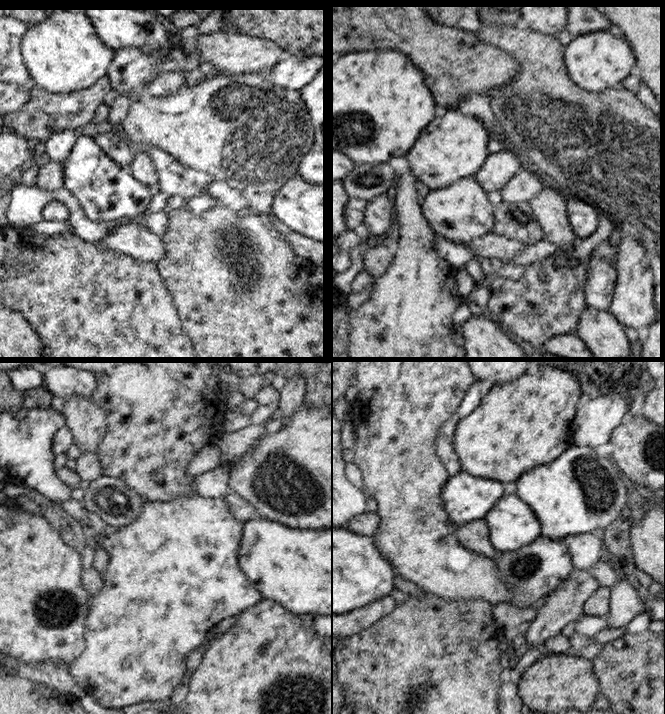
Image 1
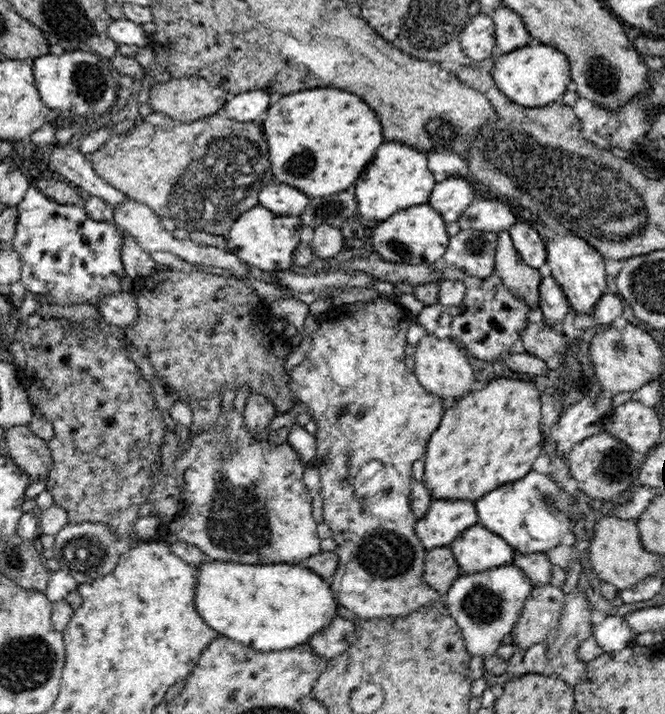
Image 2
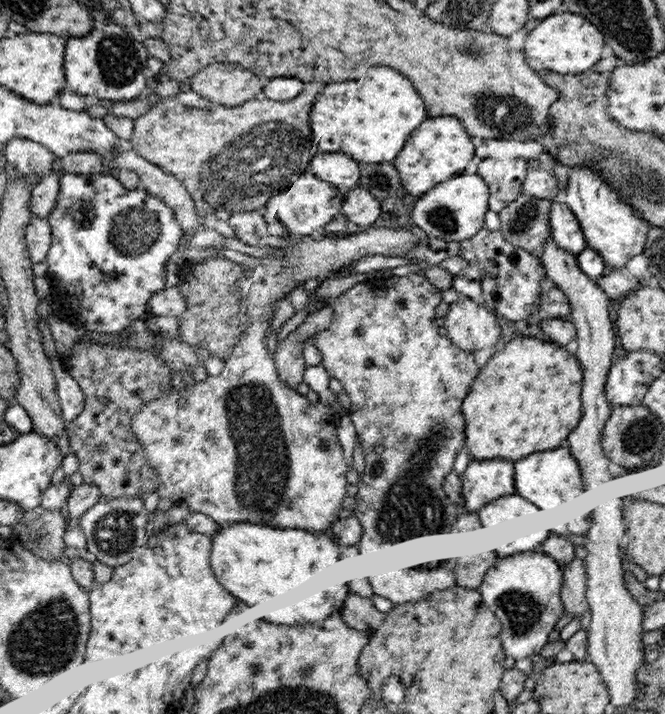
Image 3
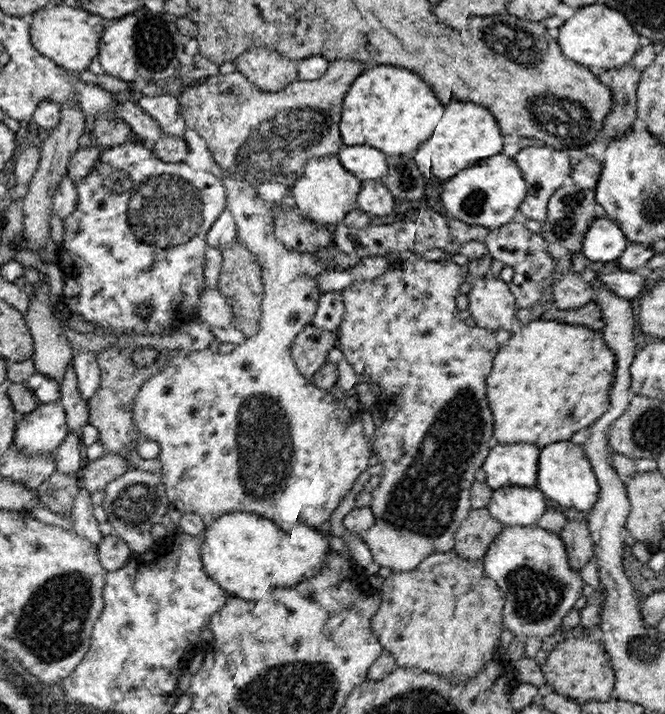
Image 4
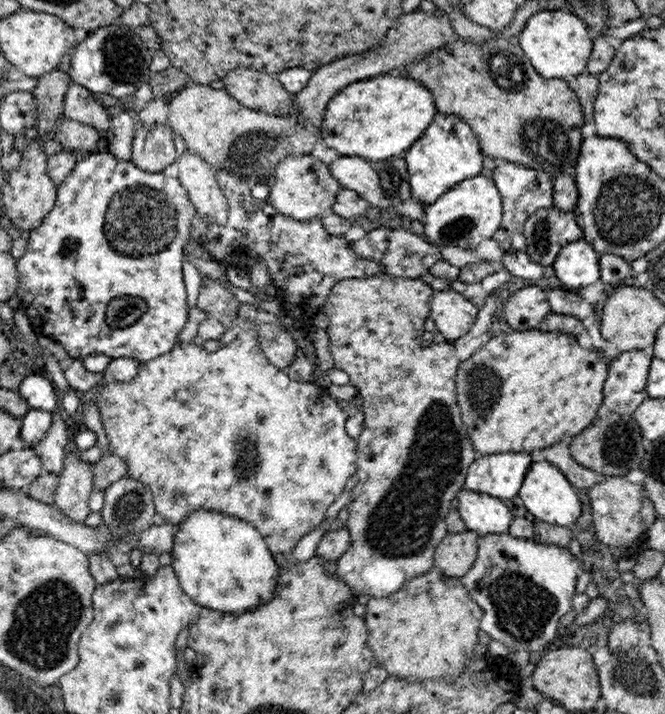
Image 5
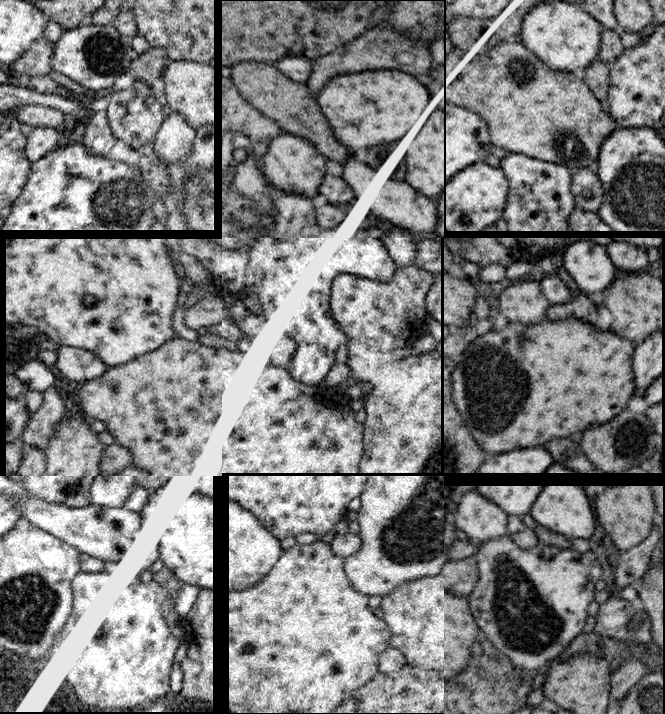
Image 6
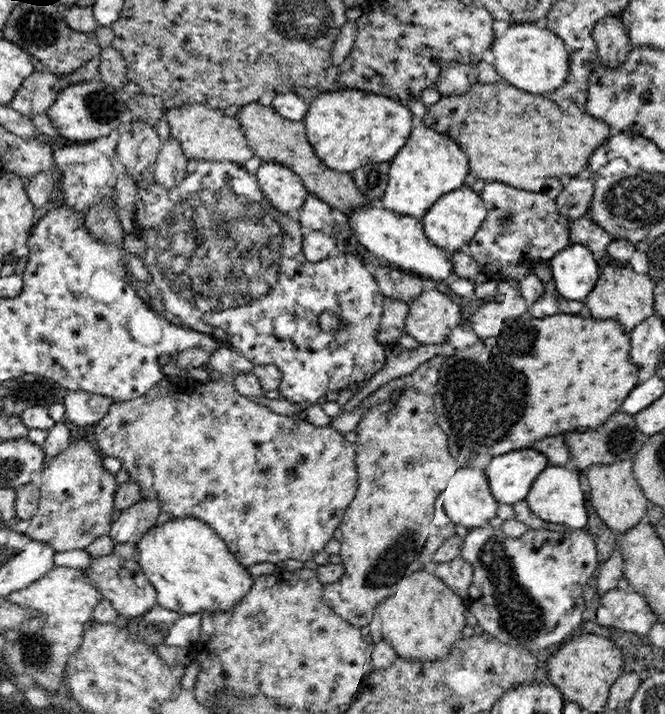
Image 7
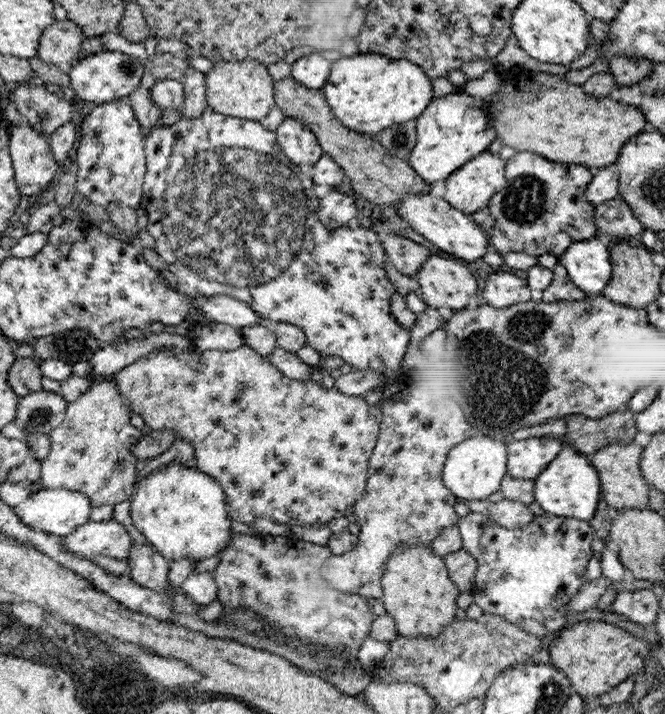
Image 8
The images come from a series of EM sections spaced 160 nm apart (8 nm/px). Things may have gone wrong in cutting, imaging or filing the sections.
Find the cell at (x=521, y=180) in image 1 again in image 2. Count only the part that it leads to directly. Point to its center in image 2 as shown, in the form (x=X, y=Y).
(x=488, y=214)

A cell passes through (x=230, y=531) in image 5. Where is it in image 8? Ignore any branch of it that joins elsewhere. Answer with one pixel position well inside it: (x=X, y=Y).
(x=183, y=512)

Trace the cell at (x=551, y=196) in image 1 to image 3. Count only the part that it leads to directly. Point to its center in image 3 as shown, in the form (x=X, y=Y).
(x=615, y=632)

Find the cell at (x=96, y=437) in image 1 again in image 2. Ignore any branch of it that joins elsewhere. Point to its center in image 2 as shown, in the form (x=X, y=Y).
(x=35, y=456)

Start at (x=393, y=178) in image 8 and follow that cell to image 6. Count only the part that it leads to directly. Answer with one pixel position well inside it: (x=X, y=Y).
(x=293, y=106)

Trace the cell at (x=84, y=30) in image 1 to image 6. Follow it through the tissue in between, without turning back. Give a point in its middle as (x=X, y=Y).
(x=4, y=30)

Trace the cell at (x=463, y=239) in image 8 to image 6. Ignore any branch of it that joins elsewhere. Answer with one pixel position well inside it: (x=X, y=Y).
(x=396, y=201)

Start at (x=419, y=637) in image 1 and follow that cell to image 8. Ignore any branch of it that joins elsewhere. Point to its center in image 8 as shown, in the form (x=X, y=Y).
(x=418, y=592)

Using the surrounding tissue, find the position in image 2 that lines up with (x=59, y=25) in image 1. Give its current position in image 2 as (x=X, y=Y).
(x=0, y=79)

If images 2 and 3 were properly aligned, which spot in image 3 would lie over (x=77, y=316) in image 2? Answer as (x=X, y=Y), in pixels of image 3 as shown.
(x=106, y=302)

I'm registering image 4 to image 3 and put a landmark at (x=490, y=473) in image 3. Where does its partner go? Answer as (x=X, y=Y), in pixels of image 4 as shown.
(x=504, y=466)

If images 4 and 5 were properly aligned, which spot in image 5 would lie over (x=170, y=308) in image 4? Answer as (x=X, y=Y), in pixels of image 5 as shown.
(x=146, y=317)

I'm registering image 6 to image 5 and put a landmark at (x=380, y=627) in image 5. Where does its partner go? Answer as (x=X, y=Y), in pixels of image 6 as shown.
(x=389, y=628)

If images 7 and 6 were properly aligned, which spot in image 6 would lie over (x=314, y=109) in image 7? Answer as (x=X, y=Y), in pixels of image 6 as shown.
(x=330, y=75)

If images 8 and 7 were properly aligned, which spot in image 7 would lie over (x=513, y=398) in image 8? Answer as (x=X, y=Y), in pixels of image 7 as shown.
(x=507, y=407)

